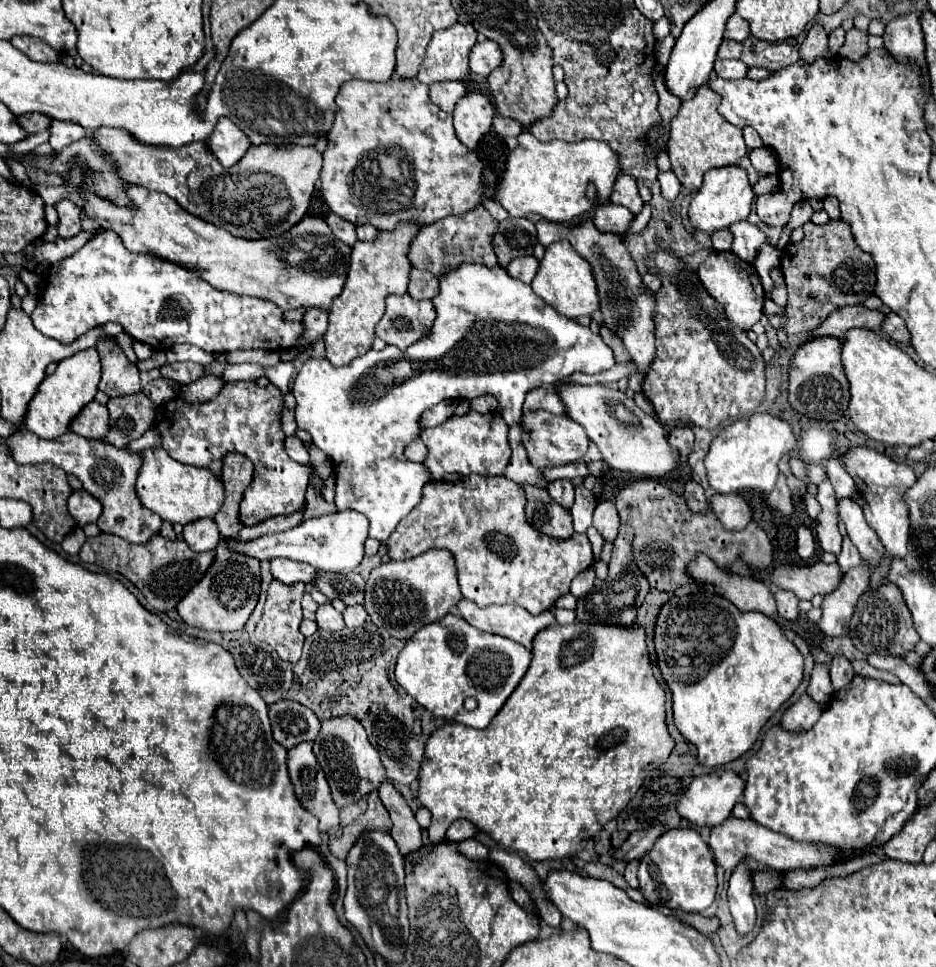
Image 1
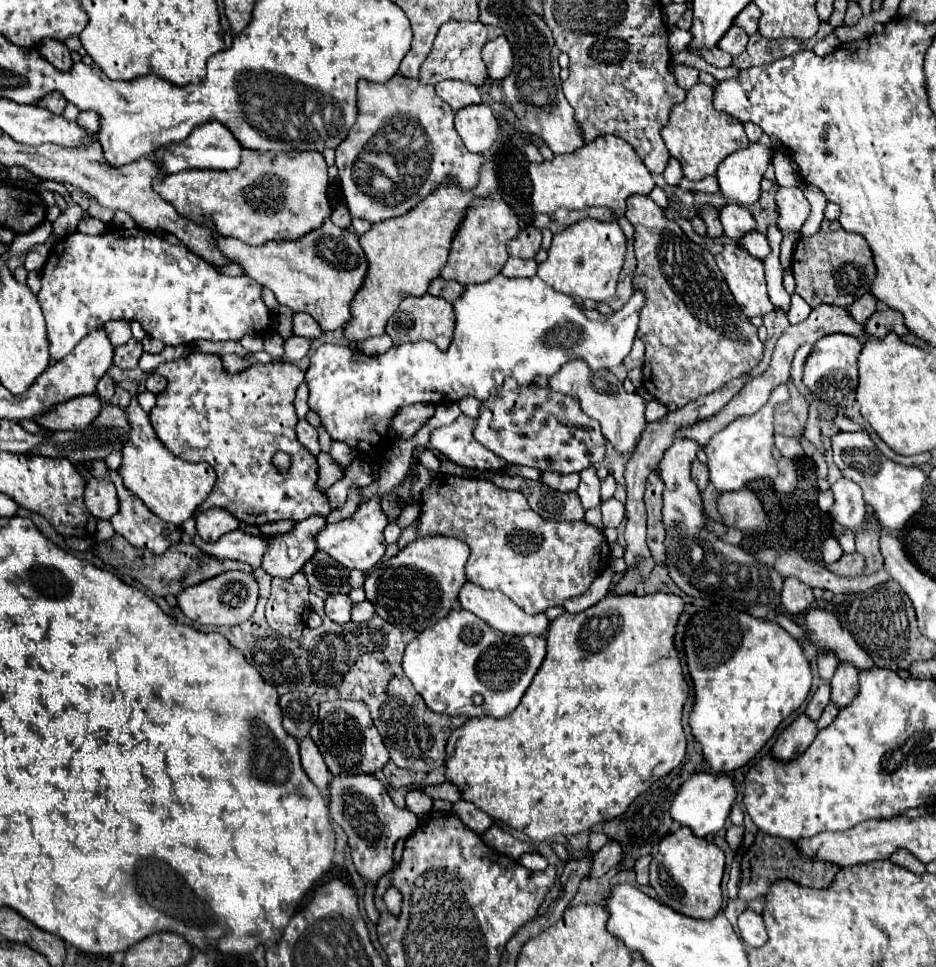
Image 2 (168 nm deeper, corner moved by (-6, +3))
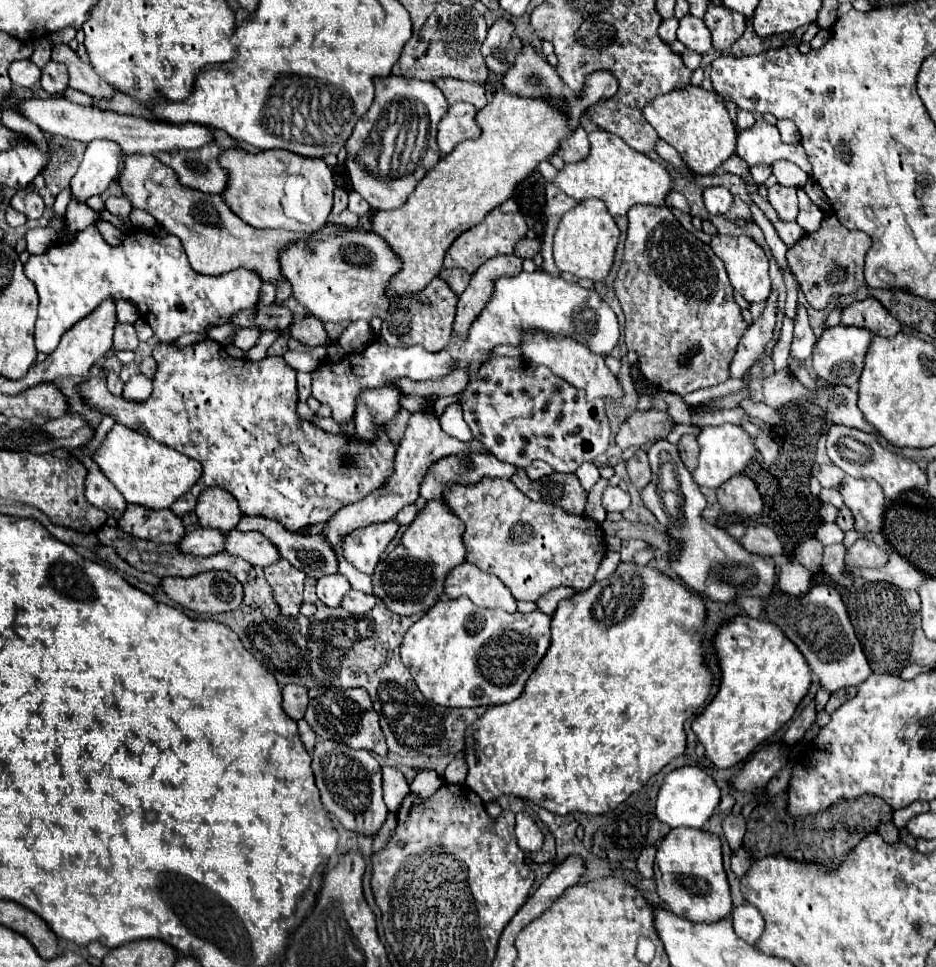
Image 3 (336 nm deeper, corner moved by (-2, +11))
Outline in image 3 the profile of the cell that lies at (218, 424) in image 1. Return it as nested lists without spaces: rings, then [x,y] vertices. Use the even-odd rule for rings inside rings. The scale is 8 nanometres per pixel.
[[[213,339],[177,347],[175,343],[157,343],[153,349],[157,361],[157,373],[153,377],[153,393],[147,401],[135,403],[109,393],[105,375],[91,377],[79,385],[83,401],[101,413],[123,423],[125,427],[139,431],[155,441],[195,459],[201,463],[203,473],[199,481],[171,505],[177,517],[195,509],[197,497],[205,487],[223,487],[239,501],[239,509],[245,515],[259,515],[283,523],[289,533],[297,533],[303,527],[327,521],[341,507],[361,501],[371,491],[383,487],[393,473],[395,445],[387,435],[387,429],[377,429],[373,441],[361,441],[357,437],[333,435],[313,423],[303,421],[297,415],[297,381],[295,369],[291,369],[283,357],[265,357],[259,363],[249,359],[235,359],[227,355],[225,347]]]

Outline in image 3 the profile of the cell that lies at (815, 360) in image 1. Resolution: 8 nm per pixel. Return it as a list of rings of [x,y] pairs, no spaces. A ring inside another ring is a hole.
[[[835,325],[823,331],[821,339],[817,341],[815,349],[813,349],[813,369],[815,369],[815,377],[825,379],[833,385],[849,385],[855,387],[859,381],[859,375],[863,371],[863,361],[867,355],[867,349],[871,345],[873,333],[869,329],[863,327],[843,327],[843,325]]]

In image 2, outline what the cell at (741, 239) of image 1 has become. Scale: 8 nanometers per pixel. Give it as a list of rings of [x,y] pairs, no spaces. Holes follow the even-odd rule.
[[[735,203],[725,205],[719,211],[719,215],[721,215],[723,229],[725,229],[725,237],[735,241],[735,243],[741,243],[743,237],[747,233],[751,233],[755,229],[755,225],[757,225],[751,211],[747,207],[741,207],[741,205],[735,205]]]

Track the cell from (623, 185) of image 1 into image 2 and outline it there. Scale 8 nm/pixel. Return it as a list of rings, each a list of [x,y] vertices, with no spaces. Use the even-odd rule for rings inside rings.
[[[631,195],[627,199],[625,217],[635,227],[635,257],[637,271],[633,277],[635,289],[643,289],[647,301],[639,313],[637,337],[645,343],[645,365],[643,365],[643,385],[647,391],[661,401],[665,407],[683,407],[699,395],[713,393],[721,389],[731,379],[749,375],[757,369],[763,359],[763,343],[757,337],[757,327],[743,317],[739,305],[735,303],[715,259],[709,251],[695,245],[675,221],[665,219],[663,209],[649,197]]]

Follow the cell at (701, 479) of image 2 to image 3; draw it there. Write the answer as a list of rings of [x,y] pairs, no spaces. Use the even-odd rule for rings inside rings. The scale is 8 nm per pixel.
[[[683,435],[677,443],[677,449],[679,449],[679,455],[681,455],[681,461],[685,463],[685,467],[689,471],[693,471],[697,467],[697,455],[699,455],[699,445],[697,445],[697,439],[693,435]]]

